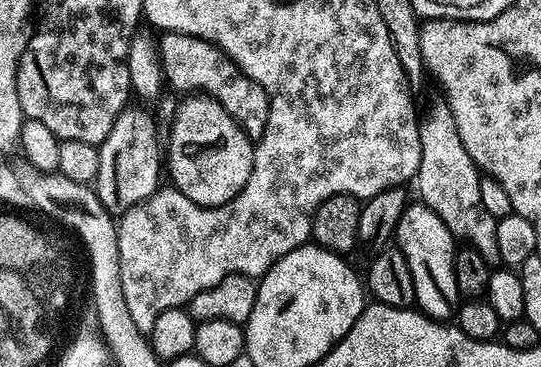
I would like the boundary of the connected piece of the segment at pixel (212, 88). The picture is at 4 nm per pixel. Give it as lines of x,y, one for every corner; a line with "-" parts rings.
166,31
160,36
159,52
161,71
165,75
166,84
170,88
174,87
174,92
187,91
183,93
204,93
208,95
210,99
215,100
219,105
223,105
223,109
227,109
227,113
231,113
233,120
249,134
250,139
256,141
263,137
263,129
267,125
267,113
269,112
269,98
263,89
263,85
251,81
251,77
242,75
240,69
217,48
215,43
208,43
205,39
191,37
184,33

